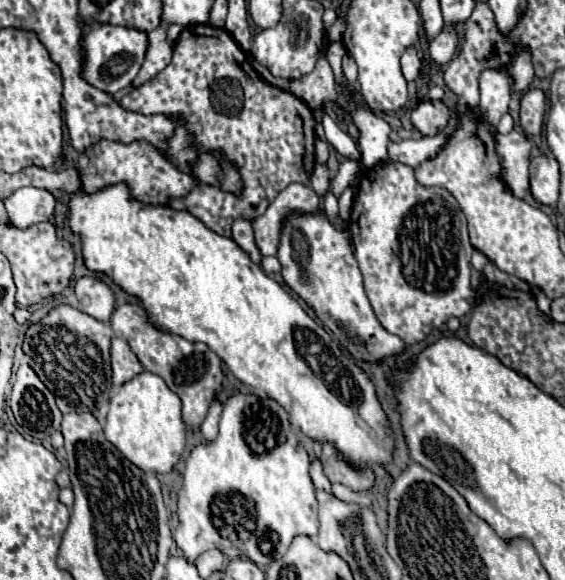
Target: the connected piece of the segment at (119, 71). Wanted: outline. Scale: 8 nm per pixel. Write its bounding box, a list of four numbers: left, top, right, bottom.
[82,23,148,95]

